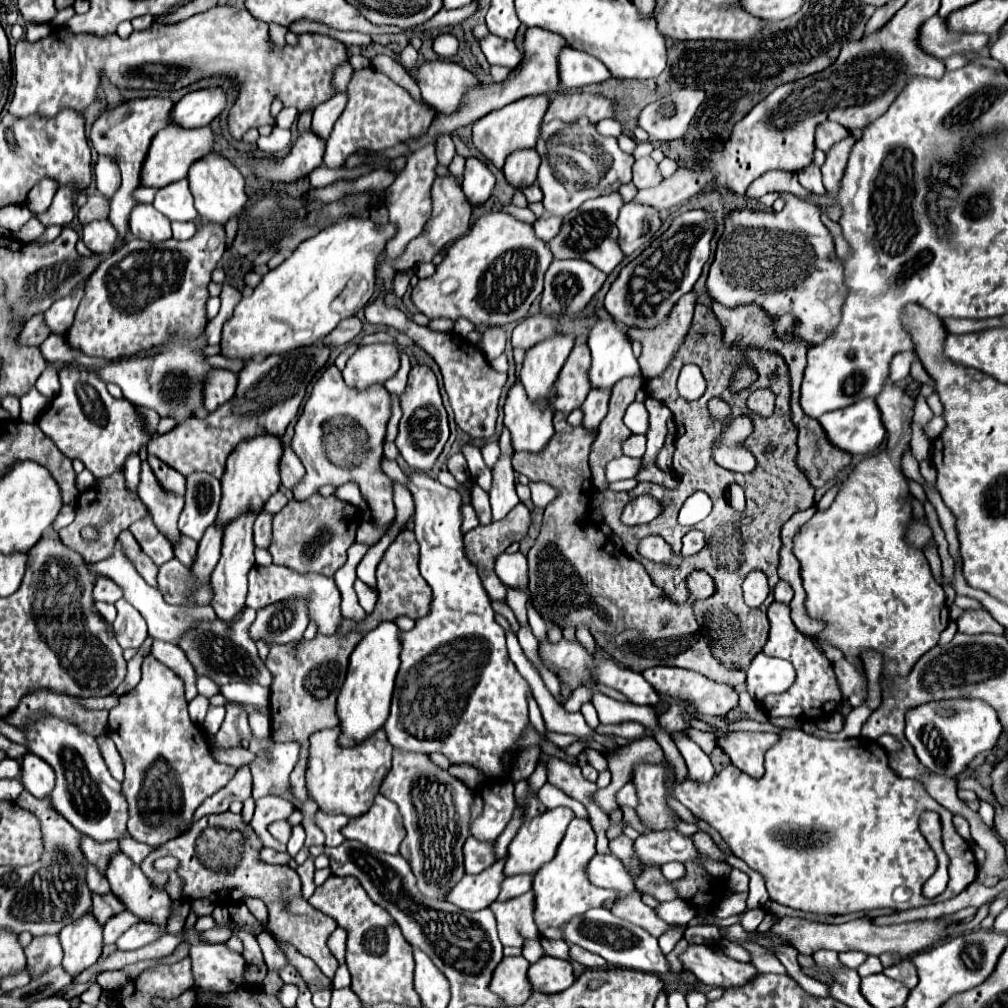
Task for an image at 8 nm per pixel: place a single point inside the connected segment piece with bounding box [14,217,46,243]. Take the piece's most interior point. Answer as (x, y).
(33, 229)

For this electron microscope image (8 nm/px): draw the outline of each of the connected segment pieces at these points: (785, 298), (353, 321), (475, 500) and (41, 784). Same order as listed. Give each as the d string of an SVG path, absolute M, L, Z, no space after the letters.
M782 191L780 199L786 201L780 213L744 209L732 211L728 215L706 281L708 295L726 307L756 303L774 315L778 333L790 339L806 339L810 345L818 345L840 321L840 307L846 295L842 261L834 253L832 235L820 221L820 213L802 213L802 203L792 203L792 193Z
M350 317L350 319L344 319L326 339L324 339L324 343L328 343L328 345L334 345L334 347L338 347L338 345L346 345L346 343L350 343L352 339L356 339L358 335L360 335L360 331L362 331L362 327L364 327L364 323L358 319L358 317Z
M478 485L472 487L472 505L474 505L476 513L478 513L480 523L482 523L482 525L490 525L490 523L492 523L492 515L490 515L488 493L486 493L482 487L478 487Z
M34 753L24 755L20 779L24 783L24 789L30 791L38 799L48 797L56 785L54 769L44 759L38 759L38 755L34 755Z

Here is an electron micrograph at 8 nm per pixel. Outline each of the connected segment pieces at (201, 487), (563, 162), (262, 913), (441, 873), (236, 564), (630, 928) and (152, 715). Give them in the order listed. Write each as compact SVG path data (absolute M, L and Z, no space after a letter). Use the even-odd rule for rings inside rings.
M194 473L186 477L186 507L178 521L180 533L200 541L206 527L216 521L220 495L222 487L216 477L208 473Z
M578 119L576 123L550 121L548 125L542 125L542 137L538 139L536 151L542 157L536 179L544 193L542 203L546 211L556 217L564 217L580 207L586 199L610 195L632 181L634 157L624 153L616 139L600 137L588 119Z
M246 899L244 903L258 921L266 921L266 905L260 899Z
M394 749L392 769L384 777L380 793L394 801L404 817L408 835L400 845L400 855L410 863L418 889L428 899L446 899L452 887L464 877L462 847L468 837L474 793L448 771L436 767L428 755L414 755L398 749Z
M246 511L240 517L236 517L234 521L230 521L230 525L224 529L224 543L222 543L222 557L210 577L210 585L214 591L214 599L212 599L212 607L216 611L216 615L220 619L232 619L234 615L238 615L244 609L244 599L246 599L246 573L250 571L250 567L254 567L254 541L252 541L252 527L254 527L254 519L258 517L256 511Z
M602 907L590 909L590 911L586 911L586 915L570 919L566 925L562 925L562 937L566 943L580 945L580 947L588 949L590 953L604 957L608 961L608 965L612 965L612 967L636 969L636 971L654 973L660 977L674 973L668 967L668 961L666 961L664 953L660 951L656 937L652 937L642 927L636 927L630 921L612 915L608 909L602 909Z
M152 655L144 657L140 683L130 693L122 695L120 703L110 711L108 735L116 743L126 767L122 793L130 807L128 831L140 843L162 845L172 837L178 837L190 825L190 819L200 803L214 795L214 791L220 791L236 773L236 767L218 763L212 757L206 731L200 725L192 723L188 717L188 701L184 697L182 679L178 679L178 675L170 671L170 667L166 667Z

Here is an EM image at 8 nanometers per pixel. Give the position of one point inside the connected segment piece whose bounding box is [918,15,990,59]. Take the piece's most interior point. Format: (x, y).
(936, 39)

